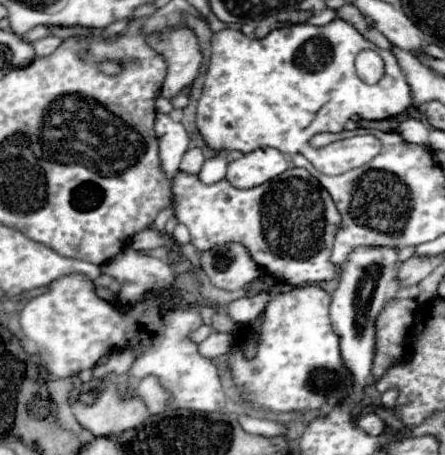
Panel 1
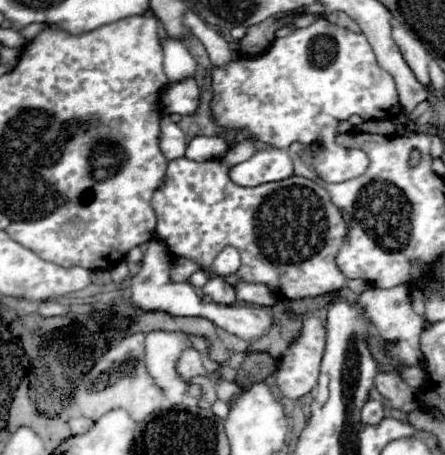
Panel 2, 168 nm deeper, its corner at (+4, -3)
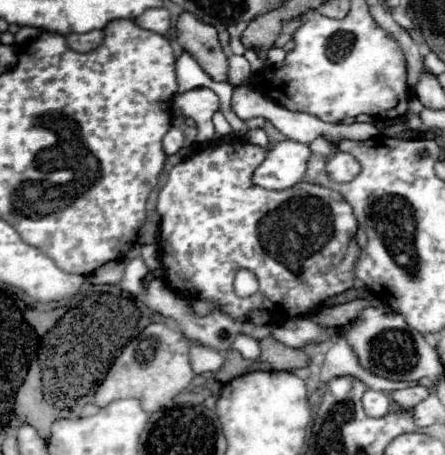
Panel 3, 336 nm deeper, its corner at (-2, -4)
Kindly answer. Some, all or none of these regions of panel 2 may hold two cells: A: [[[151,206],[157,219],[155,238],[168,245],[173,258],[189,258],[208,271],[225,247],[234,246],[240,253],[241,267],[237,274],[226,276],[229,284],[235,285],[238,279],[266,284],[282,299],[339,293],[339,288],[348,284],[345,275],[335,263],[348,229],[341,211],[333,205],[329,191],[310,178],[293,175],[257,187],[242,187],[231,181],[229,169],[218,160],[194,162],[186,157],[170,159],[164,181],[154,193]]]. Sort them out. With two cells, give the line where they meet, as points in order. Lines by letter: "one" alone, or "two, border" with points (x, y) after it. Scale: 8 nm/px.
A: one

